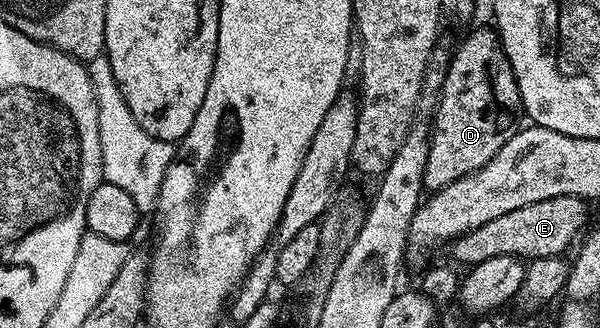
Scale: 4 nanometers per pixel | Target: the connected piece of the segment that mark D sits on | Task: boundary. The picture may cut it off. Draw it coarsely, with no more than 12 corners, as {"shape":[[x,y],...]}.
{"shape":[[493,27],[453,49],[430,124],[430,190],[518,133],[518,83]]}

